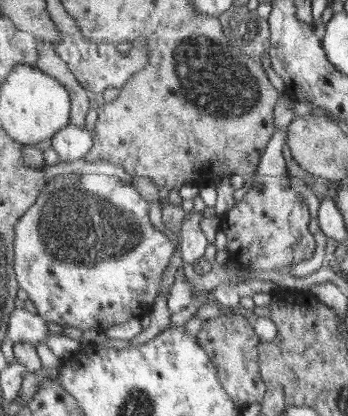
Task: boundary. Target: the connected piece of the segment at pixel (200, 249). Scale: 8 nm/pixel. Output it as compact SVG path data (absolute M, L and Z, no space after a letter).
M192 209L182 226L181 258L190 265L196 263L203 265L202 256L206 254L206 248L210 243L202 229L202 220L202 214Z

